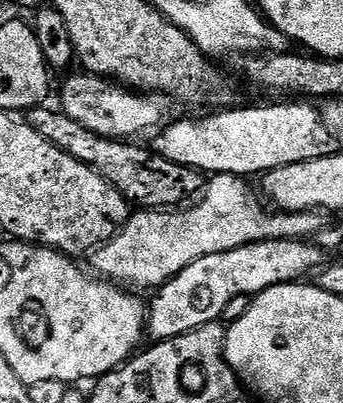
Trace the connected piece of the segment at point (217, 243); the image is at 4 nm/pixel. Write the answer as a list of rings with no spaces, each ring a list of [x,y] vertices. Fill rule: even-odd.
[[[210,175],[199,199],[188,206],[173,206],[168,210],[134,211],[127,223],[121,227],[121,231],[116,232],[106,244],[102,244],[92,253],[94,266],[101,271],[98,273],[110,282],[128,286],[133,290],[141,290],[137,288],[156,290],[171,278],[175,278],[175,274],[187,270],[191,262],[199,262],[199,258],[207,258],[207,254],[223,254],[227,250],[239,250],[239,246],[264,240],[309,240],[326,227],[327,220],[321,217],[324,215],[320,211],[278,210],[266,203],[262,193],[258,189],[257,193],[249,184],[252,183],[244,176]]]

